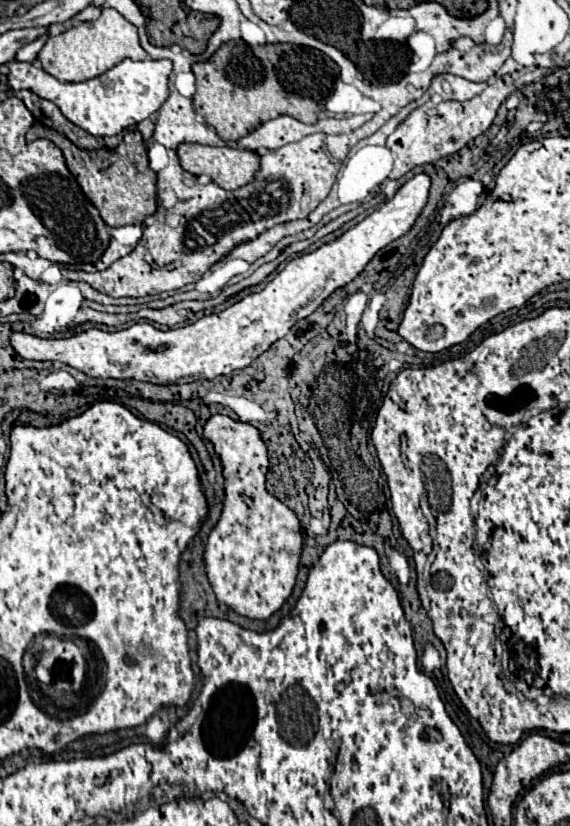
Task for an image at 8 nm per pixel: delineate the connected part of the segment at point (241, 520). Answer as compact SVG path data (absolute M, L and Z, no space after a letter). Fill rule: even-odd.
M215 414L207 420L203 432L221 456L225 476L223 514L207 538L203 556L207 578L219 602L225 602L241 616L267 620L287 602L297 582L303 552L301 522L289 506L265 488L269 454L255 426Z

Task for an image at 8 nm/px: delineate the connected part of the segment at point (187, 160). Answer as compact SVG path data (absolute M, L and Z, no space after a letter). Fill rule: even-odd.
M179 144L177 158L183 170L195 176L207 174L225 190L235 190L251 182L255 170L259 168L255 152L227 146L217 148L203 144Z

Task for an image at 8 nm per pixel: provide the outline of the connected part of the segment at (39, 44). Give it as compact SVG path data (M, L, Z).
M43 34L43 36L39 36L37 40L33 40L33 42L25 44L25 46L17 52L17 56L15 56L15 58L17 58L17 60L23 60L23 62L33 62L33 60L37 58L39 50L43 48L45 40L47 40L47 34Z

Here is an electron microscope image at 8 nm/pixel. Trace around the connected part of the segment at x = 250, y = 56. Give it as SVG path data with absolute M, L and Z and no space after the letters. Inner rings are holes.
M229 40L219 46L219 50L205 62L193 64L195 74L195 86L197 92L193 94L193 106L195 112L217 130L219 138L239 140L247 136L257 124L263 124L271 118L277 118L281 114L293 116L305 124L315 124L319 120L319 114L325 108L325 102L335 86L335 80L339 78L339 66L325 56L323 52L299 44L261 44L261 46L249 46L243 40Z

